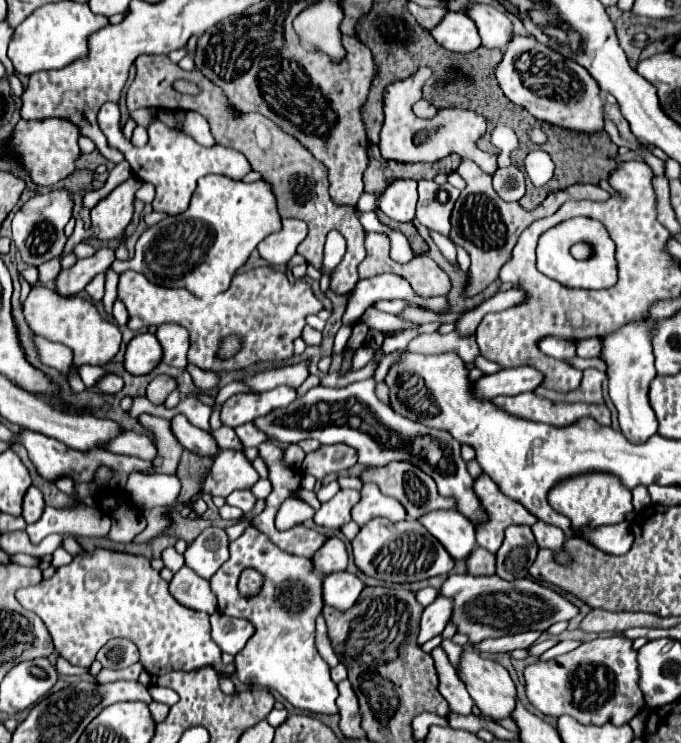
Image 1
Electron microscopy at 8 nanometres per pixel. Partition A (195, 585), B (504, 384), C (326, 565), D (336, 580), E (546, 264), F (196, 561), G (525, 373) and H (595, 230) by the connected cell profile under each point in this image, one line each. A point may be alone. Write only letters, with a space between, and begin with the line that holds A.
A
B G
C
D
E H
F

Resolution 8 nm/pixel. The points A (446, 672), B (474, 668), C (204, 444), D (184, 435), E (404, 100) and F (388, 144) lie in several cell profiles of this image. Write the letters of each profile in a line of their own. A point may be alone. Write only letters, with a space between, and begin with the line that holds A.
A
B
C D
E F

